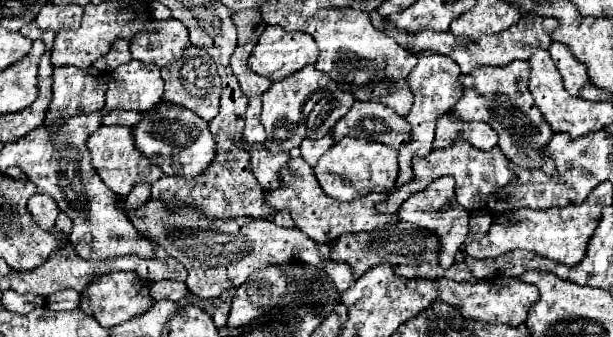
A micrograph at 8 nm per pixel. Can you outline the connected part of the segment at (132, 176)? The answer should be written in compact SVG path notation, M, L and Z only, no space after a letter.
M101 125L93 135L89 135L87 149L91 153L91 163L93 163L95 171L99 173L99 177L103 179L103 183L113 193L117 193L121 197L129 195L133 185L155 183L163 175L163 171L157 165L151 165L151 161L147 161L147 157L143 157L141 153L135 153L135 143L133 143L129 127L105 127L105 125Z

